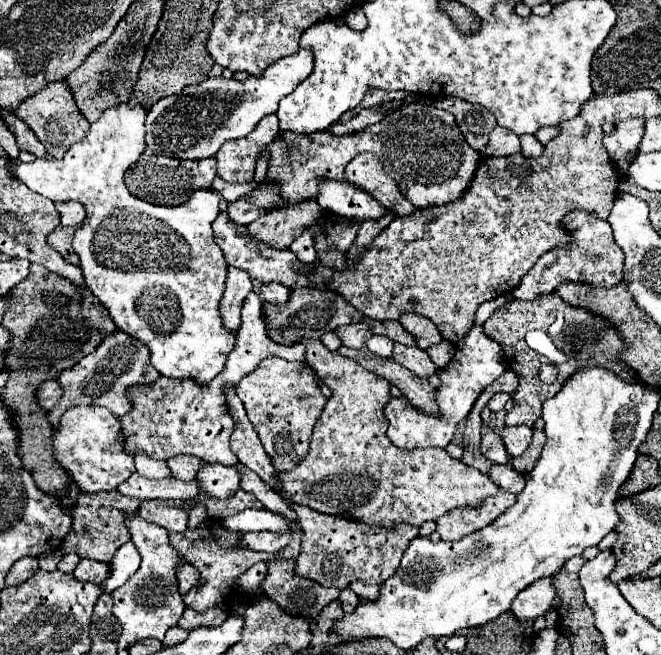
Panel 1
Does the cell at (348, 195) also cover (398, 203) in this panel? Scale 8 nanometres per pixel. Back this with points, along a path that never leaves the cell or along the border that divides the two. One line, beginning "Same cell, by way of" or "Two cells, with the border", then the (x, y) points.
Two cells, with the border (346, 180), (348, 183), (371, 194), (386, 209)

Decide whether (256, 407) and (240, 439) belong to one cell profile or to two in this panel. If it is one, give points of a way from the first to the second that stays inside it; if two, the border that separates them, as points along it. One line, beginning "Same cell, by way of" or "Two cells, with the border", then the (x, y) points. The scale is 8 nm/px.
Two cells, with the border (236, 385), (237, 396), (243, 402), (247, 416), (255, 427), (265, 452), (271, 457), (272, 465), (276, 468), (276, 471)

